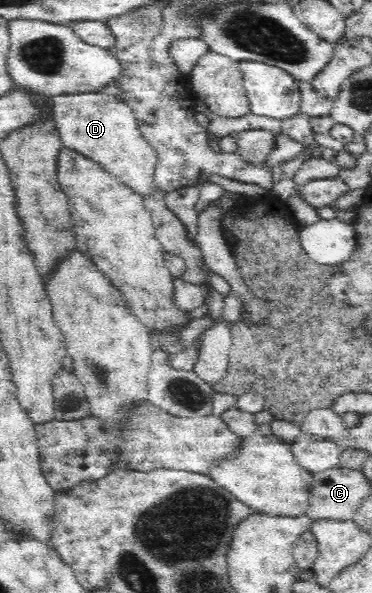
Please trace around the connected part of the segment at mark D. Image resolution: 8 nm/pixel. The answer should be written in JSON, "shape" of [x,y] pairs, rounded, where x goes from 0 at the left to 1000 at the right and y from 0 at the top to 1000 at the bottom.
{"shape":[[[247,155],[226,159],[167,159],[140,162],[142,191],[137,199],[172,250],[202,253],[210,260],[266,277],[290,293],[309,297],[333,314],[355,319],[374,331],[409,331],[419,324],[414,305],[422,260],[409,245],[387,233],[371,216],[355,184],[336,177],[317,160]]]}

